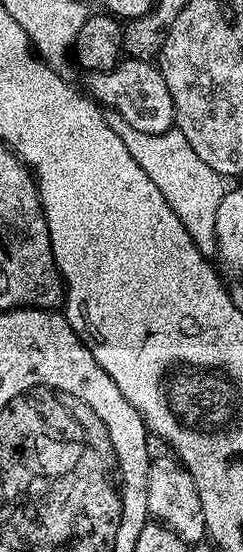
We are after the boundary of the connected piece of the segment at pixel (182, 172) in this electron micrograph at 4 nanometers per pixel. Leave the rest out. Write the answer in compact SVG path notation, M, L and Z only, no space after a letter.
M104 111L105 122L117 133L117 138L125 142L129 154L133 154L137 166L149 174L149 178L161 190L165 202L173 206L173 214L181 218L181 226L189 230L189 238L201 250L201 254L211 258L216 255L217 246L217 206L221 206L221 198L225 191L224 177L218 176L201 158L197 158L193 146L185 139L185 134L177 130L166 132L165 134L145 134L142 130L137 130L121 118L121 114Z

